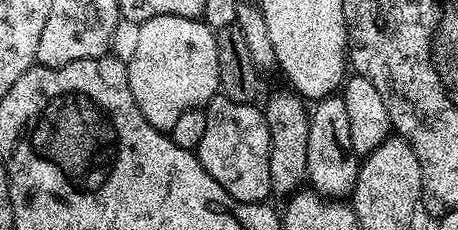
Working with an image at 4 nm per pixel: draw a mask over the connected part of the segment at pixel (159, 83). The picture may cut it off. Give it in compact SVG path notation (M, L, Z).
M154 16L139 23L140 35L136 38L136 47L132 50L132 59L127 59L128 83L130 92L134 92L134 100L154 128L165 132L180 122L180 117L195 106L207 107L211 98L217 97L220 89L218 76L218 48L216 36L210 27L200 18L183 18L182 16Z

